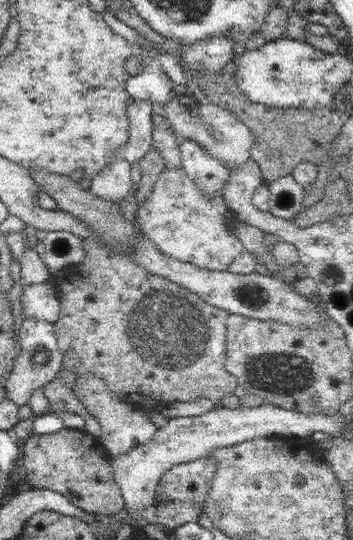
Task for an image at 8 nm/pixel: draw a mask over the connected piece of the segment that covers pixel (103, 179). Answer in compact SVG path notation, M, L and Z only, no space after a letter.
M118 156L111 158L92 179L89 189L93 194L120 206L123 198L132 189L130 164Z

